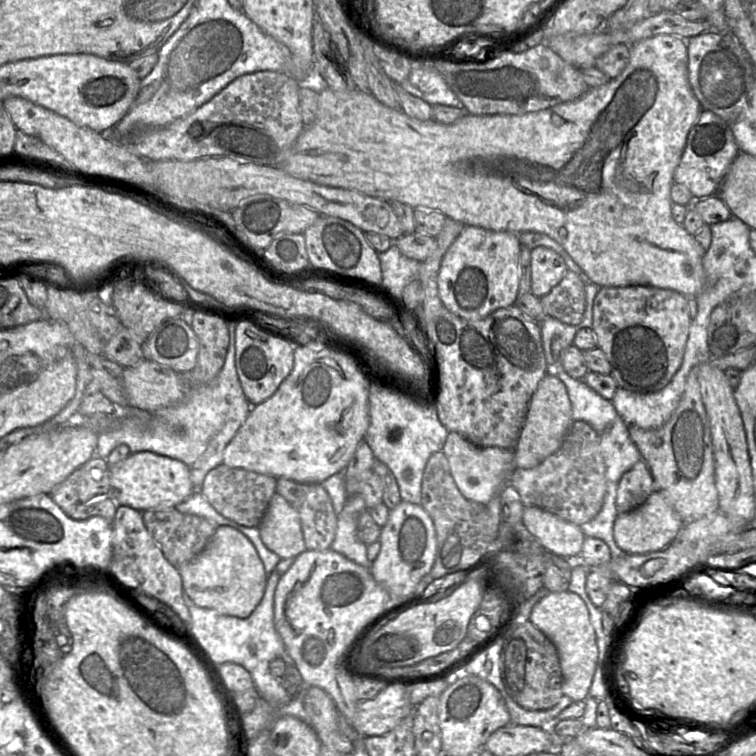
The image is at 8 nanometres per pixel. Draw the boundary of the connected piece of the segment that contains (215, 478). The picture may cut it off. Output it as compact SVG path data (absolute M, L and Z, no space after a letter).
M221 464L211 470L199 489L211 506L223 517L245 527L259 527L276 493L277 478Z

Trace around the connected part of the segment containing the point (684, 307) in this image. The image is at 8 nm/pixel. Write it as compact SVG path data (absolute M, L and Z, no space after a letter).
M644 285L600 287L593 302L592 329L596 347L600 348L611 366L610 375L619 388L647 394L664 388L680 368L691 324L687 297L670 290Z

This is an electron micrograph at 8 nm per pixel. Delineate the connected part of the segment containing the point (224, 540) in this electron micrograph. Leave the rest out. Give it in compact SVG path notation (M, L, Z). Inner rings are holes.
M219 526L203 551L178 571L183 590L198 607L240 619L251 615L266 589L267 574L257 550L244 534L230 526Z

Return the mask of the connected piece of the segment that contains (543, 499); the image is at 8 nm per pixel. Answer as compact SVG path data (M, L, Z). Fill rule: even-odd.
M573 421L560 448L534 468L516 468L510 485L517 490L525 508L538 507L581 526L602 508L606 492L605 468L600 436L588 423Z

